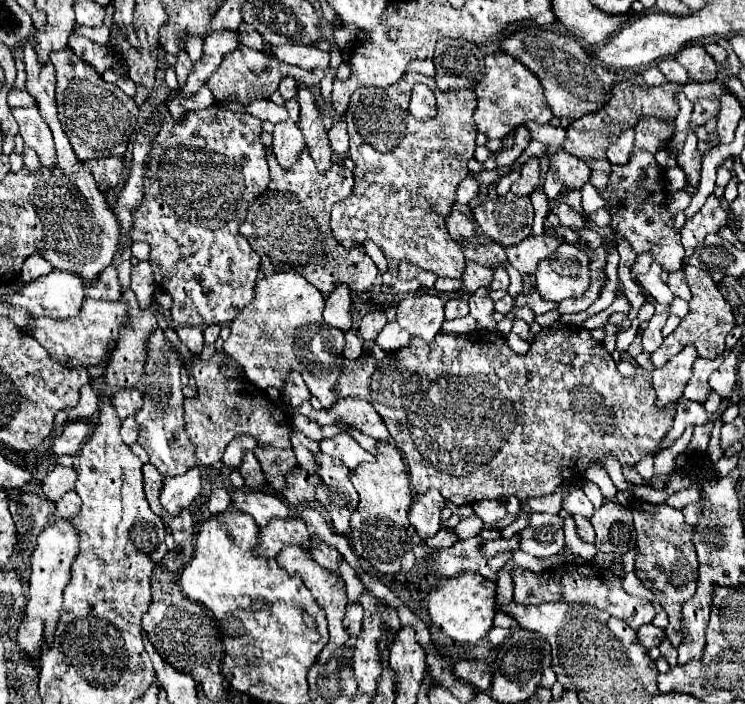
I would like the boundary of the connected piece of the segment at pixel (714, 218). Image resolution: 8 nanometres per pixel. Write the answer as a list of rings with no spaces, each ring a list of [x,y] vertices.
[[[710,195],[706,199],[704,207],[692,219],[688,219],[686,225],[680,231],[680,237],[682,237],[682,243],[684,243],[684,251],[686,251],[684,261],[688,261],[692,257],[696,245],[700,241],[704,241],[704,237],[708,233],[718,233],[718,229],[724,227],[724,225],[728,225],[728,217],[722,211],[720,201],[716,199],[716,195]]]

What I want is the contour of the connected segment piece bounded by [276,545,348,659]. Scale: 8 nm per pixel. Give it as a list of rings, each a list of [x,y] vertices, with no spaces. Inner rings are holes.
[[[288,545],[286,549],[282,549],[282,551],[278,553],[276,561],[278,561],[278,565],[284,567],[290,575],[292,575],[292,573],[294,573],[294,575],[300,575],[302,581],[304,581],[304,585],[306,585],[306,587],[310,589],[310,593],[314,595],[316,603],[324,609],[326,621],[328,621],[330,639],[328,639],[328,645],[326,645],[326,649],[324,649],[322,653],[328,653],[328,659],[330,659],[332,653],[334,653],[342,643],[346,643],[346,639],[348,639],[348,633],[344,631],[344,625],[342,625],[342,619],[344,619],[344,615],[346,615],[346,589],[344,589],[344,581],[338,579],[338,577],[334,577],[334,575],[332,575],[330,571],[326,571],[324,567],[320,567],[320,565],[312,559],[312,555],[306,553],[304,549],[300,549],[298,545]]]

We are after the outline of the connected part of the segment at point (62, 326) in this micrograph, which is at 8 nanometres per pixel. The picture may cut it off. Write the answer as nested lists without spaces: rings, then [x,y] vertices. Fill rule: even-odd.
[[[84,299],[82,311],[72,319],[38,317],[34,325],[34,339],[64,367],[88,367],[110,361],[110,345],[118,343],[120,329],[124,325],[128,325],[128,305],[124,305],[124,301]]]

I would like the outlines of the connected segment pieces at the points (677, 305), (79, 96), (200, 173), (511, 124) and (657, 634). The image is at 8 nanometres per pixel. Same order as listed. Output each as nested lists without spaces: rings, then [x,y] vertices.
[[[676,297],[670,305],[662,305],[662,309],[658,309],[660,313],[666,313],[666,315],[678,315],[678,317],[684,317],[686,311],[688,311],[688,303],[680,297]]]
[[[62,49],[52,53],[50,57],[52,65],[56,67],[56,107],[58,107],[58,119],[62,123],[62,129],[68,133],[68,139],[76,151],[76,157],[80,161],[96,159],[96,157],[122,157],[126,151],[126,145],[130,141],[130,135],[136,129],[138,119],[138,105],[132,97],[128,97],[120,87],[106,83],[100,73],[96,73],[88,63],[84,63],[72,49]]]
[[[160,103],[160,105],[156,105],[156,111],[152,113],[152,115],[156,115],[156,113],[164,113],[164,125],[160,127],[160,133],[156,135],[156,141],[152,141],[152,161],[148,161],[148,169],[144,171],[144,199],[142,199],[142,203],[140,203],[140,209],[134,209],[134,215],[132,215],[132,219],[134,219],[134,223],[132,223],[132,233],[130,233],[130,239],[132,241],[146,241],[146,243],[150,243],[150,247],[152,247],[152,251],[150,251],[150,265],[152,265],[152,273],[154,273],[154,281],[156,281],[156,285],[158,287],[162,287],[164,291],[168,291],[172,297],[174,297],[174,305],[172,305],[172,309],[170,309],[170,317],[172,317],[172,321],[174,323],[178,323],[178,325],[202,325],[202,327],[206,327],[206,325],[230,325],[232,323],[232,319],[238,315],[238,311],[242,309],[242,307],[246,307],[250,301],[252,301],[252,297],[254,297],[254,279],[256,279],[256,273],[258,273],[258,267],[260,267],[260,257],[252,251],[252,247],[250,247],[250,243],[246,241],[246,237],[242,237],[240,235],[240,231],[238,231],[238,227],[240,227],[240,223],[244,221],[244,217],[246,217],[246,211],[248,211],[248,207],[250,207],[250,203],[260,195],[260,193],[264,193],[266,191],[266,187],[268,187],[268,163],[266,163],[266,153],[264,153],[264,145],[262,145],[262,141],[260,141],[260,133],[262,133],[262,121],[260,119],[256,119],[256,117],[250,117],[250,115],[244,115],[244,113],[232,113],[230,109],[226,109],[226,107],[222,107],[222,105],[210,105],[210,107],[206,107],[206,109],[196,109],[196,111],[186,111],[184,113],[184,117],[180,119],[180,121],[174,121],[174,117],[170,115],[170,111],[168,111],[168,107],[164,105],[164,103]]]
[[[490,53],[486,55],[486,71],[484,79],[474,89],[478,109],[474,113],[474,121],[478,131],[486,133],[488,139],[506,137],[512,129],[516,129],[524,121],[540,121],[548,123],[552,119],[552,111],[544,101],[542,85],[534,73],[530,73],[520,61],[506,53]]]
[[[644,625],[644,627],[638,629],[638,641],[646,649],[658,647],[660,641],[662,641],[662,637],[664,637],[664,631],[660,627],[656,627],[656,625]]]

